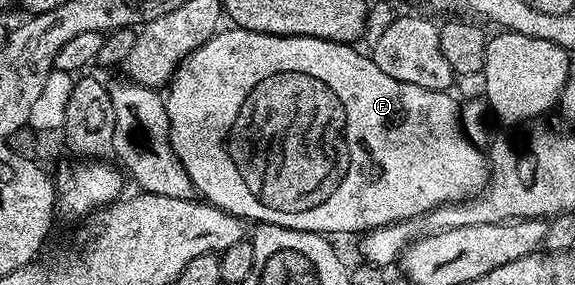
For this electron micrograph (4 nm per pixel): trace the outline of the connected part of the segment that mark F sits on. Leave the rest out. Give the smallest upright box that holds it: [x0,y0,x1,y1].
[166,28,490,236]

